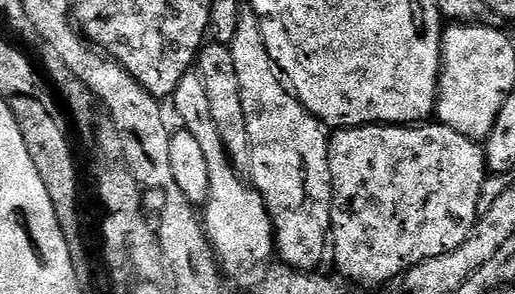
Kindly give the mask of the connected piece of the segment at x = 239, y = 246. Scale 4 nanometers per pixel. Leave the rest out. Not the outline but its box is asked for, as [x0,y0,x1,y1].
[170,71,274,268]

